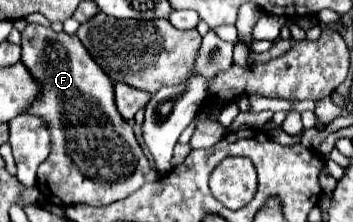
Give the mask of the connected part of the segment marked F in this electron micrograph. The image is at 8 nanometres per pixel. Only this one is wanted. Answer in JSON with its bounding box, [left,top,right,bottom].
[21,24,161,206]

